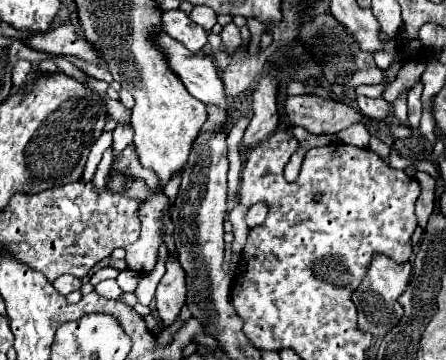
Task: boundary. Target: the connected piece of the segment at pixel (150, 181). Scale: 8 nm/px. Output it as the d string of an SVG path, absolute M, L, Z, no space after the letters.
M133 145L125 147L125 149L115 157L115 161L113 161L113 169L121 171L121 173L125 173L125 175L141 177L143 181L147 181L147 185L149 185L153 191L157 191L157 177L155 177L155 173L149 171L149 169L145 169L145 167L139 163Z

